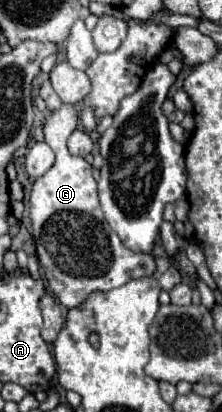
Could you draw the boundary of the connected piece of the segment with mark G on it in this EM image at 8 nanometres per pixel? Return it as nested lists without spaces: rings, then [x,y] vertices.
[[[62,104],[60,110],[46,118],[44,142],[54,150],[56,162],[44,176],[34,180],[28,208],[46,286],[68,310],[78,308],[92,292],[106,292],[128,284],[132,278],[144,278],[156,272],[154,256],[130,254],[130,250],[122,246],[118,234],[114,234],[100,210],[92,166],[68,152],[66,140],[76,130],[76,122],[78,112],[70,104]]]

